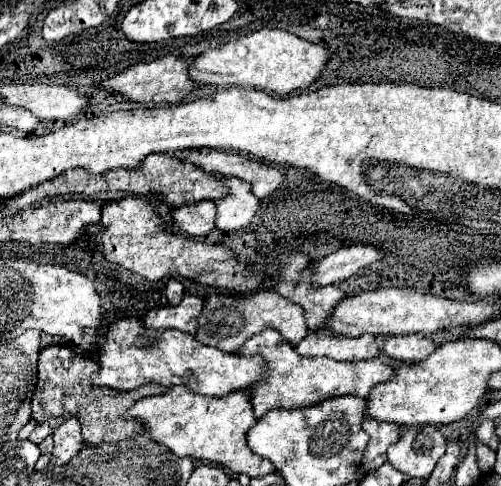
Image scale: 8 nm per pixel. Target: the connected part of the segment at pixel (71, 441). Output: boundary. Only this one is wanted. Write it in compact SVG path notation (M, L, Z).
M74 417L64 421L62 425L58 425L54 429L52 437L54 437L54 451L52 451L50 463L54 463L54 465L66 465L72 457L78 455L82 443L84 443L82 433L80 433L80 423Z

